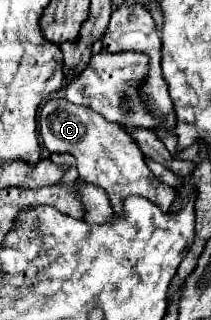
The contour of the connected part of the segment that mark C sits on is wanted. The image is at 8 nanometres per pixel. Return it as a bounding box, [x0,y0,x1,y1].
[39,99,177,211]

